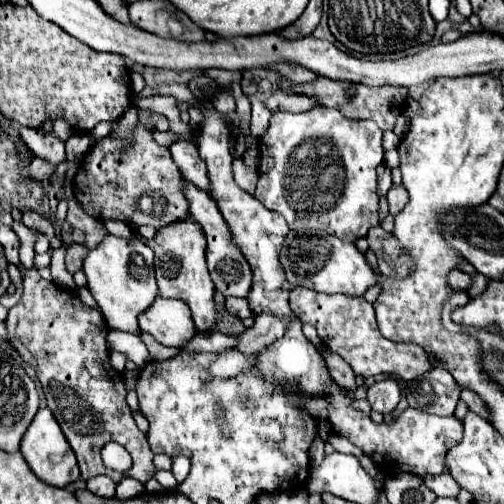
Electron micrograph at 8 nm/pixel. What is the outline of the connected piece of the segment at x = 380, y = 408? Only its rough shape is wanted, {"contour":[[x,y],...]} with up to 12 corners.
{"contour":[[396,380],[368,386],[372,410],[390,414],[400,400]]}

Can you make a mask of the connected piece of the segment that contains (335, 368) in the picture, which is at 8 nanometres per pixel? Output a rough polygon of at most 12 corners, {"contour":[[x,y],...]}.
{"contour":[[324,350],[332,378],[354,392],[354,370],[336,352]]}

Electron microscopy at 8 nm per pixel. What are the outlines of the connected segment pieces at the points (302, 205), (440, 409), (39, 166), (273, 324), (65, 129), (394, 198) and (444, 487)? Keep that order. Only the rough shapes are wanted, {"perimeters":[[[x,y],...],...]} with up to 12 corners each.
{"perimeters":[[[276,112],[254,196],[290,230],[378,226],[382,130]],[[434,366],[406,384],[410,406],[452,416],[460,388]],[[34,158],[28,164],[32,180],[42,182],[54,174],[45,160]],[[256,314],[238,350],[256,354],[282,338],[290,318]],[[64,120],[52,124],[54,136],[62,142],[72,136],[70,124]],[[402,184],[388,190],[390,212],[396,216],[408,204]],[[450,474],[424,476],[424,484],[442,498],[458,494]]]}

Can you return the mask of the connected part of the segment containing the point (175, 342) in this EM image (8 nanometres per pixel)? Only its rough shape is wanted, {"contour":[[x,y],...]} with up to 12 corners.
{"contour":[[158,296],[142,332],[180,348],[196,332],[182,300]]}

